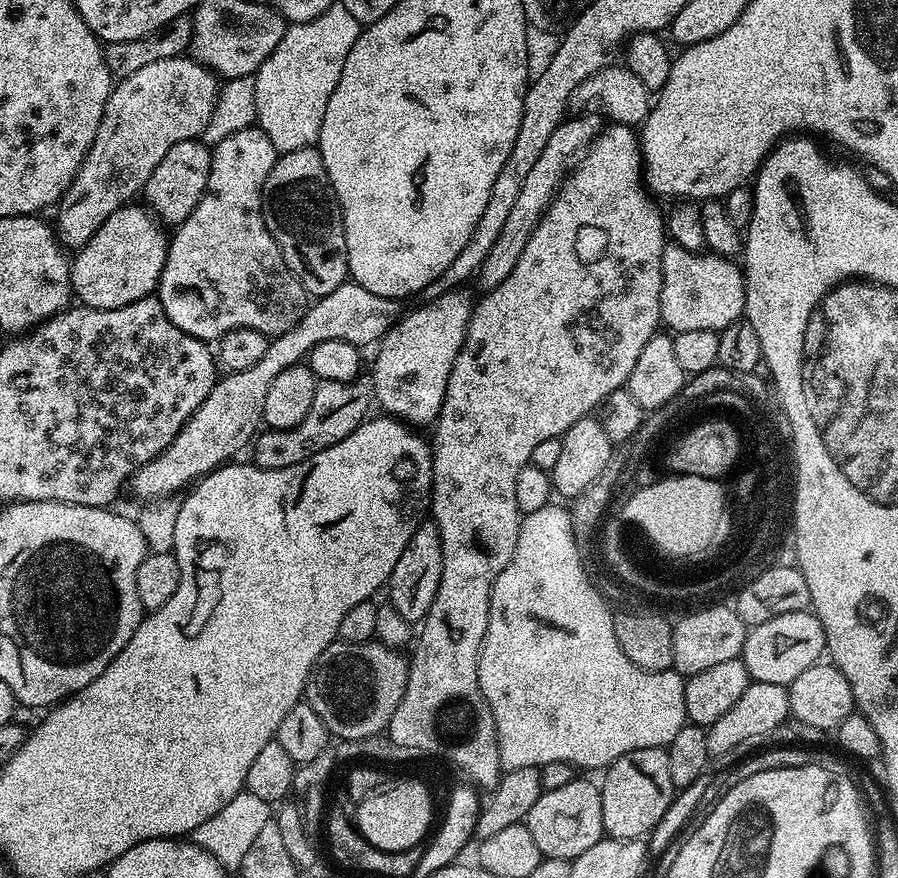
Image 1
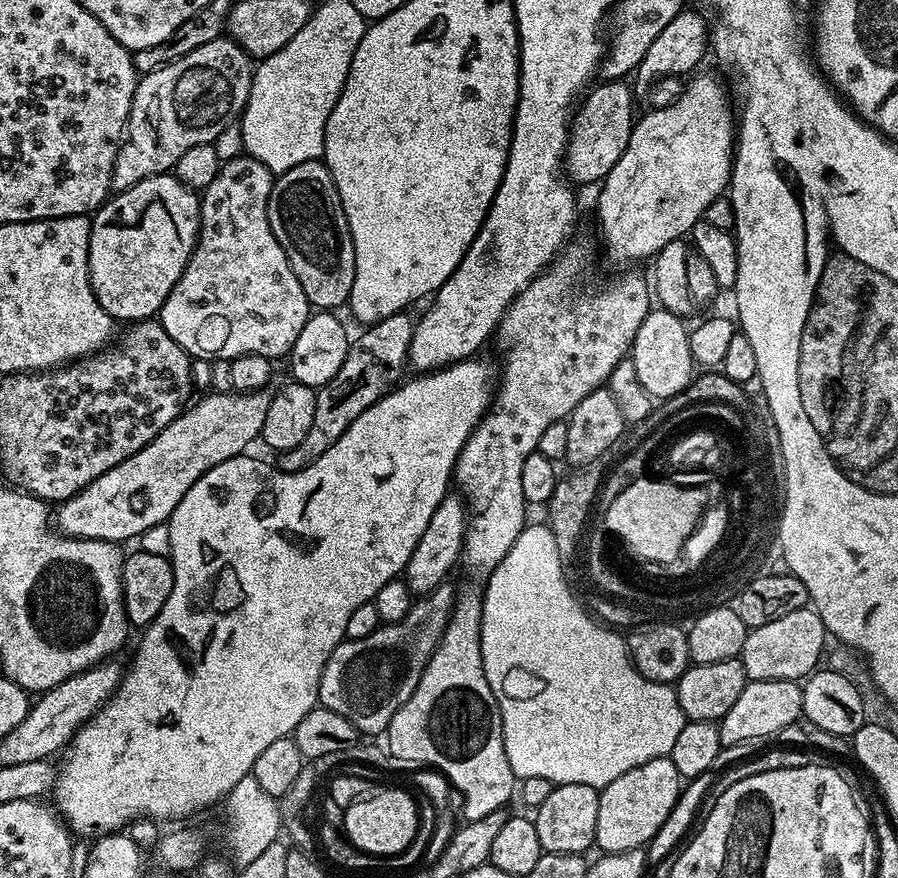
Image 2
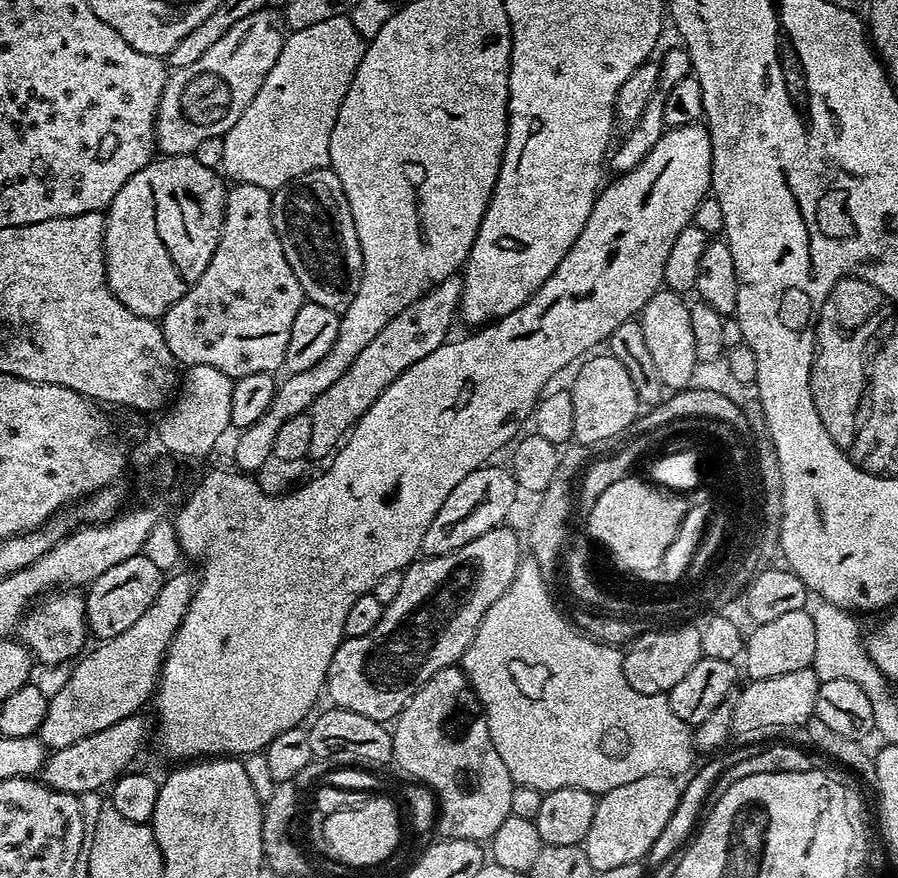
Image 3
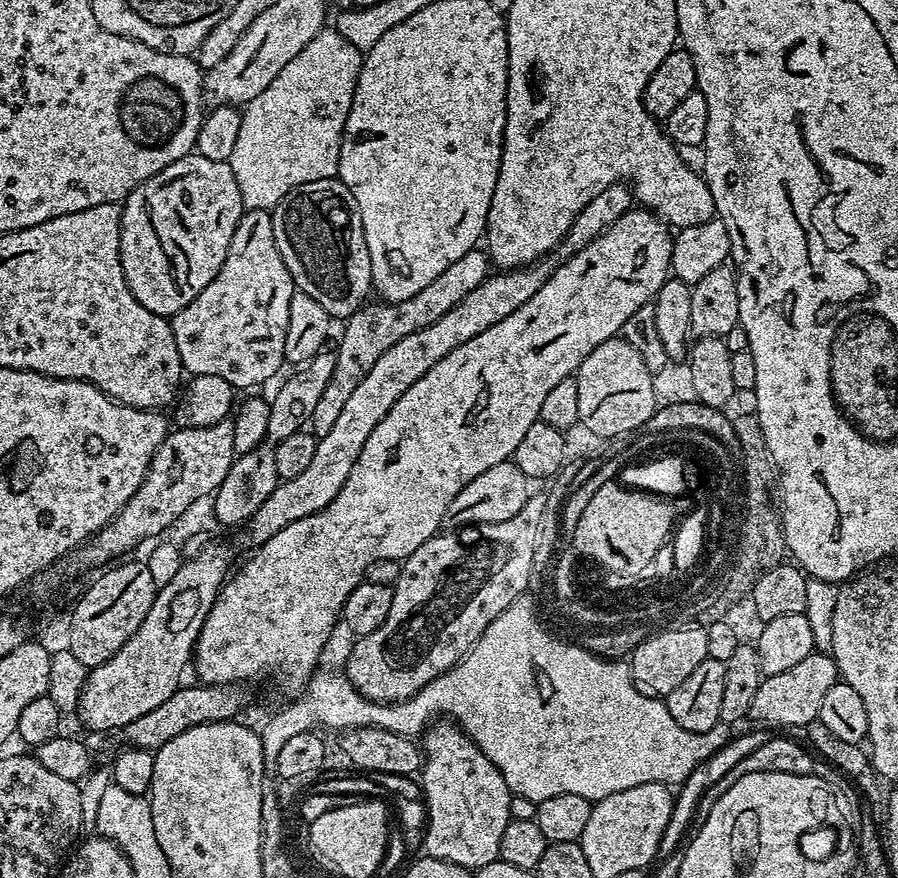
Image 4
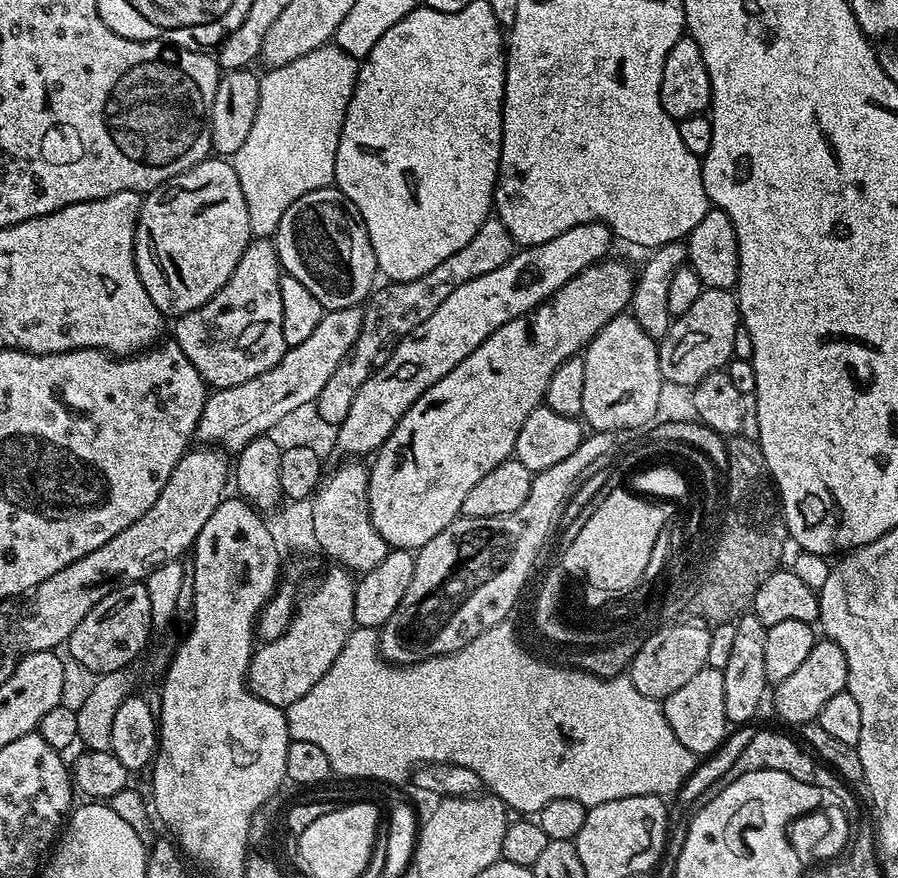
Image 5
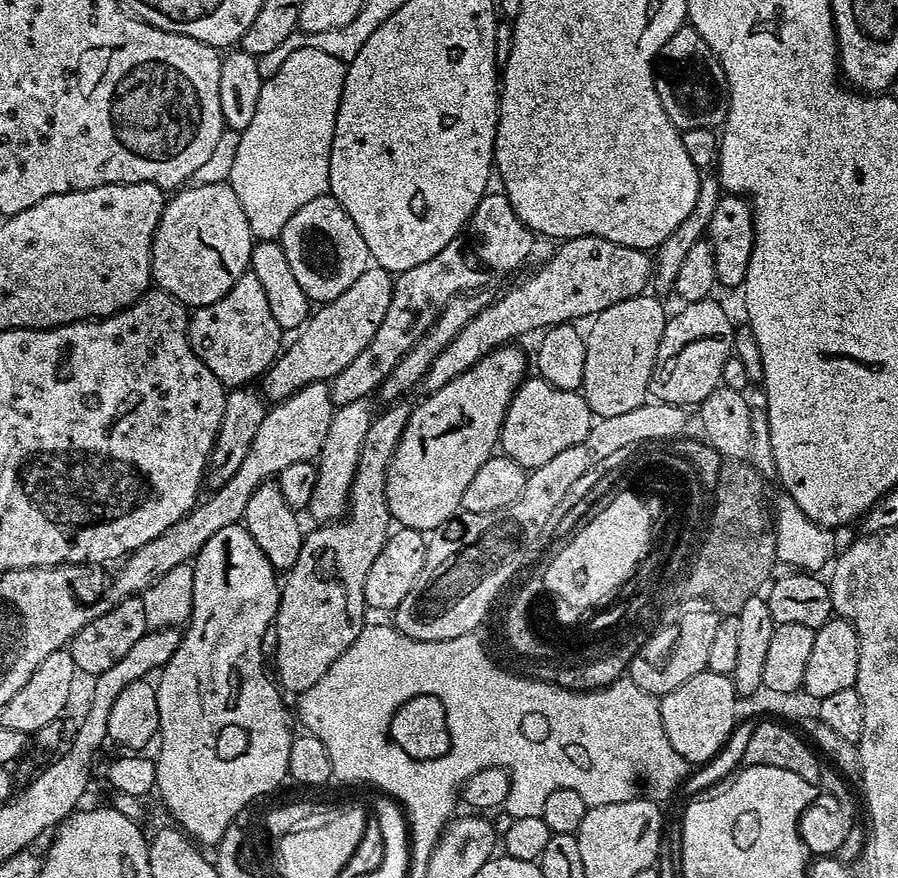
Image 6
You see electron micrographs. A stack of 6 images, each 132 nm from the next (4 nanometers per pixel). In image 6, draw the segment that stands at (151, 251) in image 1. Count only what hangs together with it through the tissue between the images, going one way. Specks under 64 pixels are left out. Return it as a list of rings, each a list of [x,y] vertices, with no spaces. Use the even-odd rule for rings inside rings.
[[[227,182],[206,186],[195,184],[177,191],[173,196],[176,197],[165,203],[152,239],[152,278],[155,287],[173,296],[189,310],[216,304],[234,286],[234,282],[249,271],[254,243],[250,222],[246,222],[246,214],[242,214],[238,194],[234,194],[231,184]]]

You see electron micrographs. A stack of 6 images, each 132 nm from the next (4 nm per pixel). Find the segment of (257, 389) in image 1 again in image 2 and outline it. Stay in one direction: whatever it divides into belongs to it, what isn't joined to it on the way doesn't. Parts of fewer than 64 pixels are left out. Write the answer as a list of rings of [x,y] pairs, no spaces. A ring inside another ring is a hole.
[[[209,391],[196,405],[185,407],[158,438],[154,438],[138,454],[118,462],[102,478],[94,478],[69,500],[59,501],[54,524],[66,536],[83,540],[135,541],[150,526],[158,526],[172,517],[186,490],[214,466],[235,456],[243,456],[255,440],[261,439],[266,410],[272,392]]]

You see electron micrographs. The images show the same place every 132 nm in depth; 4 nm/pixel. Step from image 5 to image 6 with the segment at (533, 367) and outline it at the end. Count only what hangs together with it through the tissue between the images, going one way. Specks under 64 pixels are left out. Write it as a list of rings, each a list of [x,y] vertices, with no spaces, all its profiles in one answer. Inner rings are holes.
[[[520,346],[496,348],[488,356],[439,389],[427,395],[417,409],[414,408],[404,427],[404,434],[396,448],[392,464],[388,467],[388,508],[392,511],[393,521],[401,528],[413,528],[425,534],[435,533],[444,527],[461,511],[466,488],[474,482],[478,470],[497,451],[500,443],[500,431],[508,414],[508,407],[521,384],[526,379],[524,371],[530,364],[524,361],[524,352]]]

